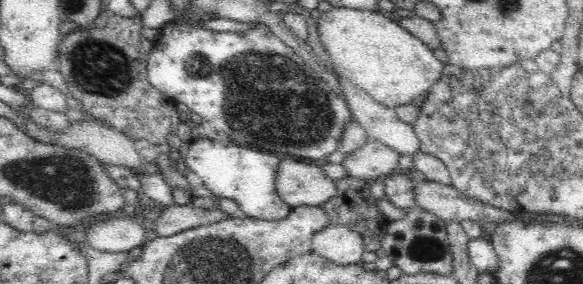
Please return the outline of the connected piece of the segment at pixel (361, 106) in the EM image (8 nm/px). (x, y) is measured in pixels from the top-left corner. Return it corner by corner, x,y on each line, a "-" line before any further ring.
342,80
340,87
344,88
344,98
352,116
362,124
366,130
367,139
380,142
390,147
390,150
397,152
399,156
406,154
412,156
419,151
419,141
410,124
402,122
392,107
387,107
373,99
367,92
360,90
348,80

